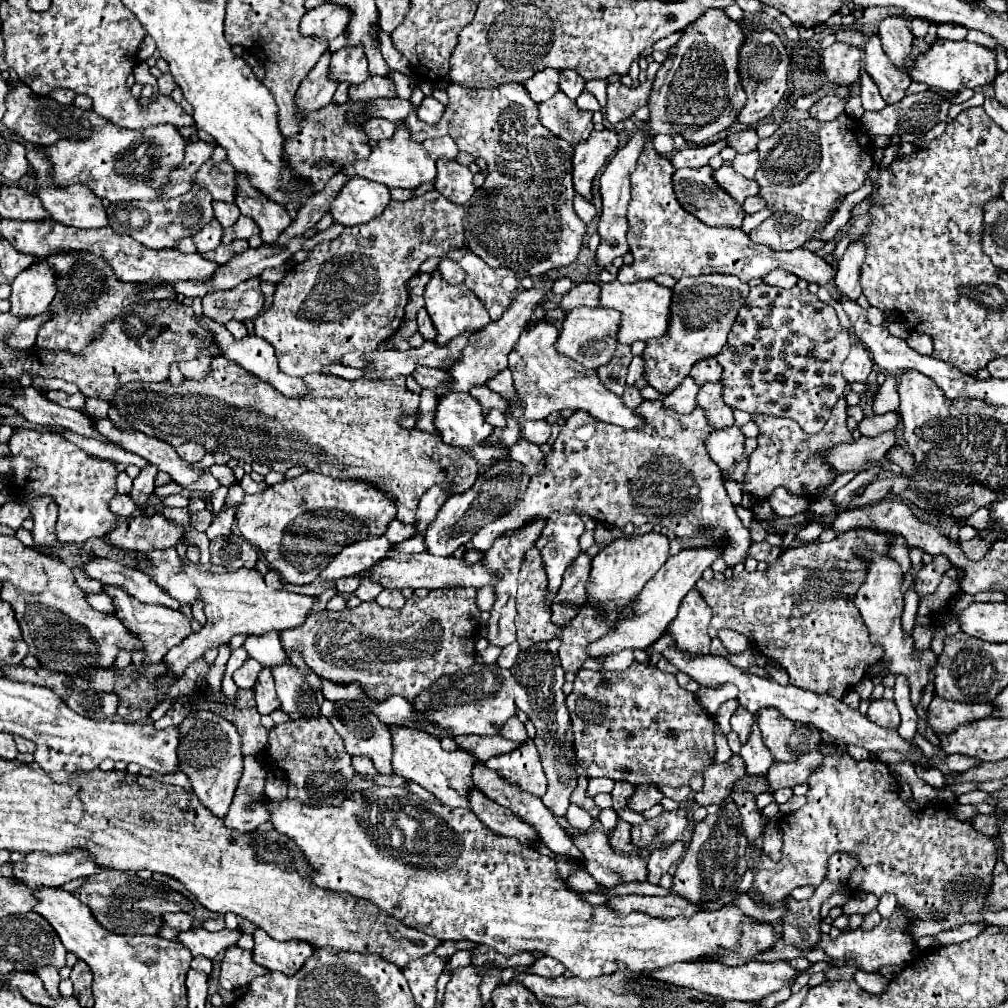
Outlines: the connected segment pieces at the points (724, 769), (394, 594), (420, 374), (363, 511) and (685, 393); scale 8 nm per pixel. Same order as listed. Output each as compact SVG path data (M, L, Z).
M732 755L724 763L714 763L704 773L704 789L694 795L698 805L720 805L730 795L730 785L734 785L736 779L746 775L746 763L740 755Z
M382 589L380 595L376 597L376 603L382 607L390 607L390 609L402 609L404 607L404 597L400 591L394 589Z
M418 367L412 375L422 387L438 389L438 385L450 385L450 377L446 377L446 371L442 369L430 369L430 367Z
M308 471L296 479L280 481L264 489L262 493L246 495L236 509L236 525L242 537L246 537L246 541L250 541L258 551L262 551L270 569L278 571L284 577L284 581L296 585L308 585L318 579L318 573L326 569L334 553L342 551L346 545L354 541L382 535L386 525L394 519L394 515L396 515L396 505L388 501L372 485L366 485L364 481L340 481Z
M686 377L670 395L662 399L662 403L678 413L690 413L696 407L696 395L698 395L698 383L694 377Z

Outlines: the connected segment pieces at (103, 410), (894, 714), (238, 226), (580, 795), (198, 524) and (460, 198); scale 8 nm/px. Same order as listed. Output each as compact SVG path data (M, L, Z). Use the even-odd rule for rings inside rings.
M88 397L88 399L86 399L86 411L88 411L92 417L106 417L106 413L108 413L108 403L102 401L102 399Z
M872 699L866 717L872 723L888 729L896 729L900 725L900 713L896 709L896 703L888 699Z
M240 217L232 227L224 229L224 243L232 243L234 239L250 239L252 235L258 235L258 225L254 225L254 221L250 217Z
M582 777L582 781L580 781L580 785L576 787L576 791L572 793L572 797L570 797L570 801L572 803L576 803L578 807L582 807L582 809L586 809L592 817L598 817L598 813L600 813L600 809L594 805L594 801L586 795L586 785L588 785L588 779L586 777Z
M208 509L192 515L192 527L196 531L206 531L210 527L210 523L212 523L212 517L210 517L210 511Z
M440 159L436 163L438 167L438 179L434 183L434 187L452 203L466 203L474 191L476 185L472 181L472 173L468 167L458 165L456 161L448 161L448 159Z

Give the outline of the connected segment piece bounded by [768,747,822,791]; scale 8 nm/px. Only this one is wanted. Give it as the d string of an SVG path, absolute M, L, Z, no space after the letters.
M820 747L802 755L798 761L774 763L768 771L770 791L776 791L780 787L796 787L800 783L806 783L810 773L814 773L814 769L818 769L818 763L822 763Z

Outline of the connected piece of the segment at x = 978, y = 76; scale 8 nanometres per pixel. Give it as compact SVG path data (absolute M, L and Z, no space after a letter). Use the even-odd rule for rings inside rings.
M938 39L924 55L918 57L910 71L912 81L926 83L930 89L942 89L948 93L958 93L962 89L976 89L988 85L996 77L996 53L984 45L970 41L948 41Z

